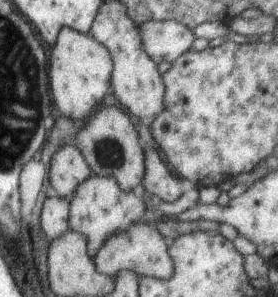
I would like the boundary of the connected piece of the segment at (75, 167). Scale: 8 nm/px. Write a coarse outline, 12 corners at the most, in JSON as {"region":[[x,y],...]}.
{"region":[[76,142],[50,161],[49,183],[71,198],[93,174]]}

